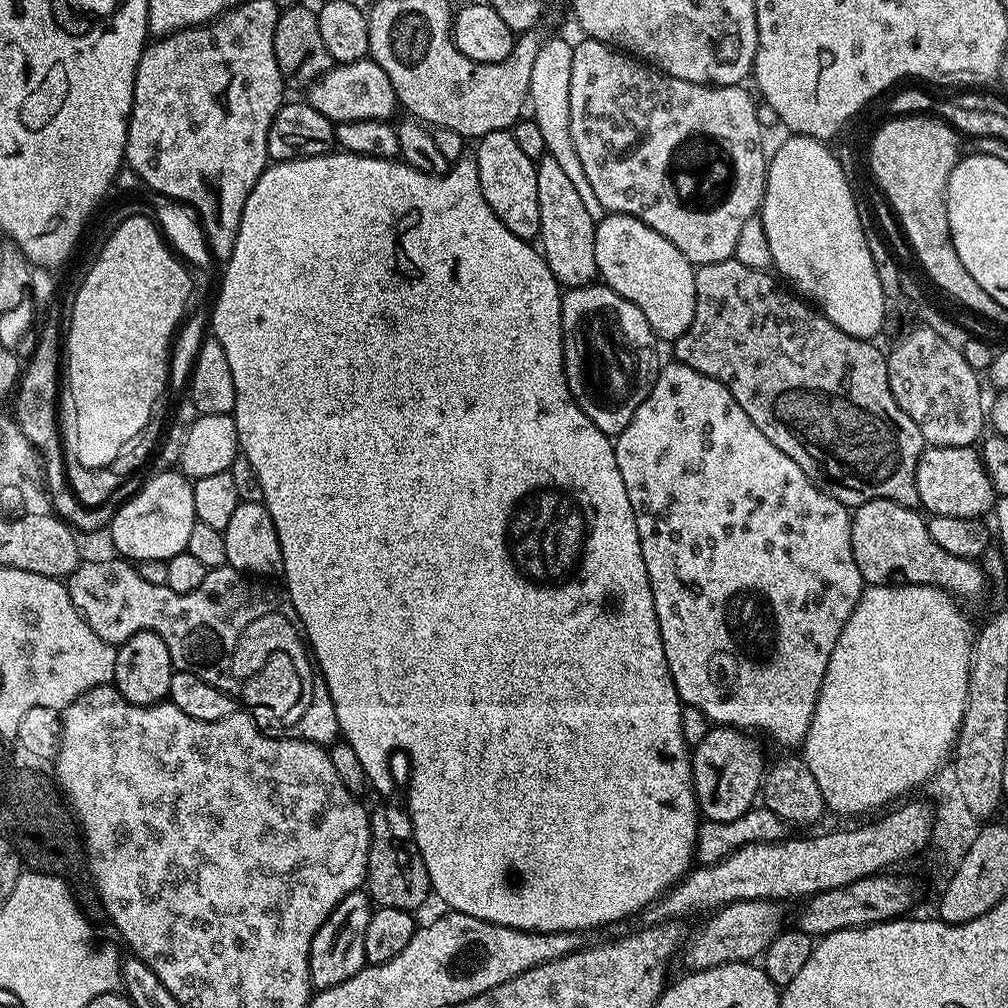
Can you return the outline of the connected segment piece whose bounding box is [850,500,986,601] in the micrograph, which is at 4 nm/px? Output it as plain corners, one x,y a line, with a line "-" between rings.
871,500
852,512
850,546
854,546
854,560
858,562
858,572
862,574
865,585
925,584
951,592
953,597
961,601
976,600
984,592
986,573
983,567
977,561
954,558
954,554
942,550
942,546
938,546
938,542
930,538
927,519
917,509
907,508
893,500

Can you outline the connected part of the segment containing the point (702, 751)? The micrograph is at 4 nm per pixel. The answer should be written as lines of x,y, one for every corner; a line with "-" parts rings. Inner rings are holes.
712,726
706,738
691,749
692,785
699,815
704,820
734,822
734,818
742,818
742,814
757,803
766,775
764,752
759,742
755,735
738,728

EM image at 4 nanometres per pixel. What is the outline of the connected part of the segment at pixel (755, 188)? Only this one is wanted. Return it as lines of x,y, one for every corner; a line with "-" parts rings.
580,38
572,44
574,62
570,65
570,138
574,138
574,150
578,150
578,159
582,162
582,170
586,170
586,179
602,202
605,213
633,216
646,226
658,230
662,238
666,238
694,266
731,260
736,255
738,234
742,234
742,226
759,213
764,202
764,177
766,175
766,152
760,141
760,120
756,117
756,104
748,97
744,86
713,86
695,84
682,78
665,76
663,72
617,50
601,40

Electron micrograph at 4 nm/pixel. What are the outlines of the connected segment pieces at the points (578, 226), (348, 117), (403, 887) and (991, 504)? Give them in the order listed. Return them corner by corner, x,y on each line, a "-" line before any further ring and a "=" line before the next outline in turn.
545,153
536,162
537,195
539,206
540,248
544,260
559,283
566,288
581,288
597,279
594,258
594,238
597,221
590,218
582,198
562,171
558,161
=
370,58
358,62
336,64
320,79
313,81
306,88
306,103
314,106
318,114
326,114
333,124
354,122
355,120
387,120
398,112
398,101
394,94
394,86
390,86
390,78
386,78
386,70
378,66
=
384,804
370,812
370,850
366,891
373,905
415,913
427,902
432,892
430,874
426,874
426,862
414,842
414,830
408,817
407,807
=
972,446
925,447
923,454
918,458
916,481
920,508
933,516
978,520
987,517
987,512
989,515
995,509
998,499
987,476
987,470
984,469
983,458

